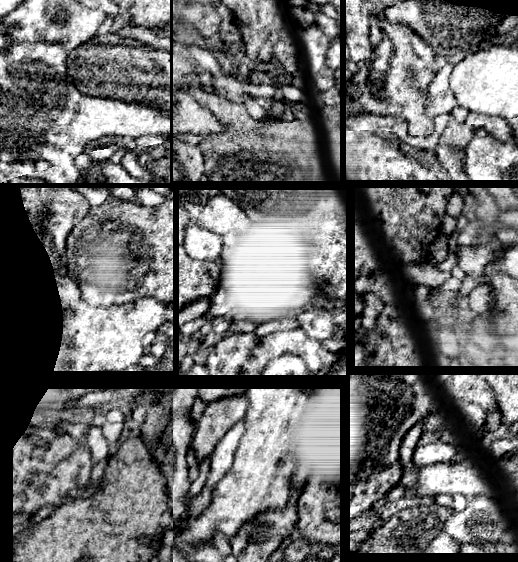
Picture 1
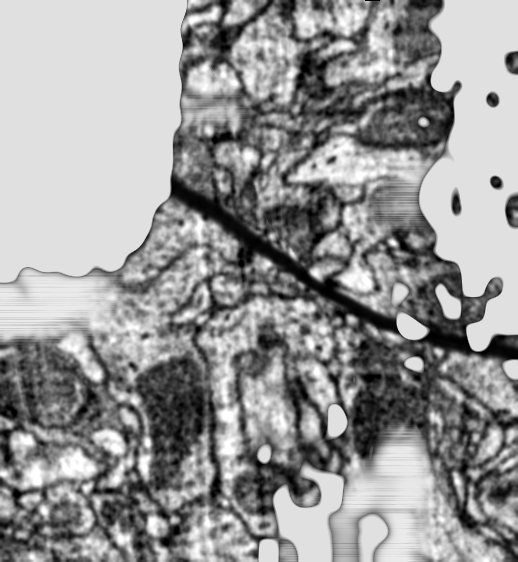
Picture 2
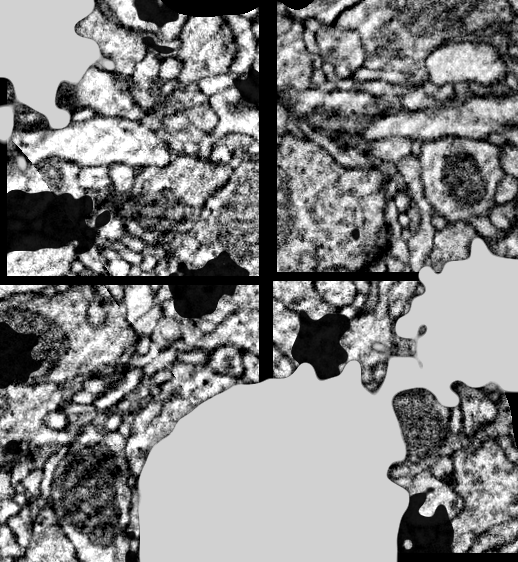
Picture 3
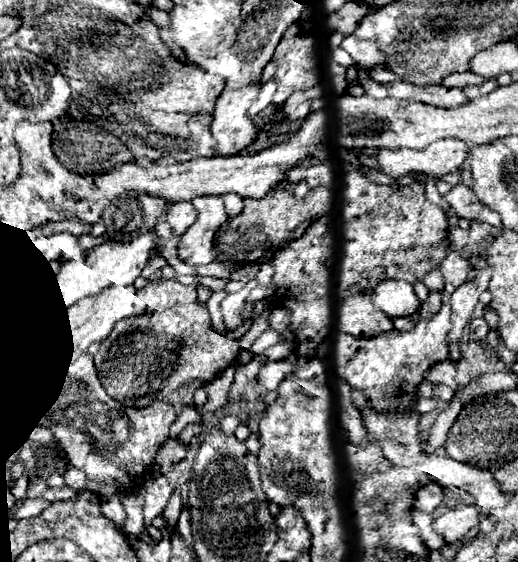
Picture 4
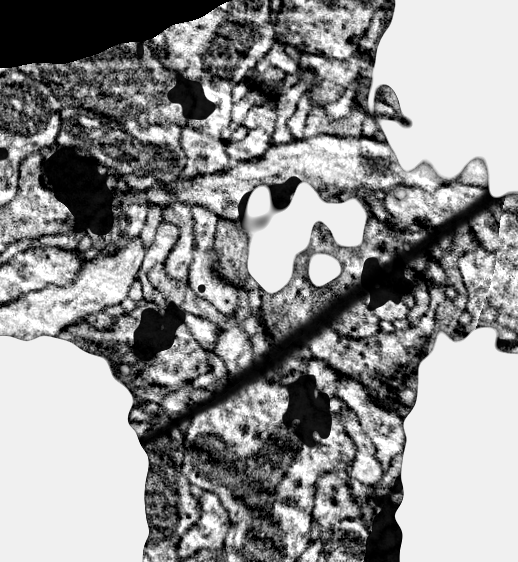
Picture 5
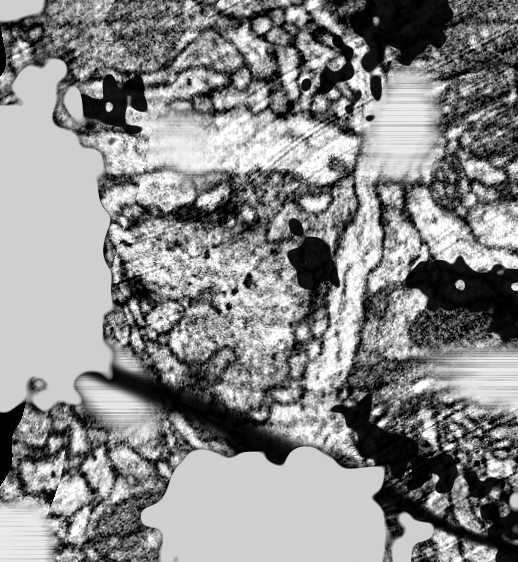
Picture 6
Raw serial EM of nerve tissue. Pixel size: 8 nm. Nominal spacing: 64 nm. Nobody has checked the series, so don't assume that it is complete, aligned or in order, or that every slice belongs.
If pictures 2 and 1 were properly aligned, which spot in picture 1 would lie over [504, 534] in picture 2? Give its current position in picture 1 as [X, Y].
[50, 502]

